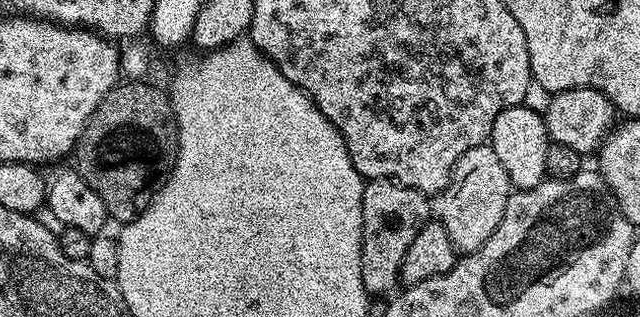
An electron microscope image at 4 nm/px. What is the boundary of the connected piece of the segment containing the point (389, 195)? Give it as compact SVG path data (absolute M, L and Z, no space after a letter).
M387 177L365 182L362 200L362 278L367 294L393 294L399 288L404 251L412 247L412 239L416 239L431 217L432 201L427 194L398 181L389 181Z

